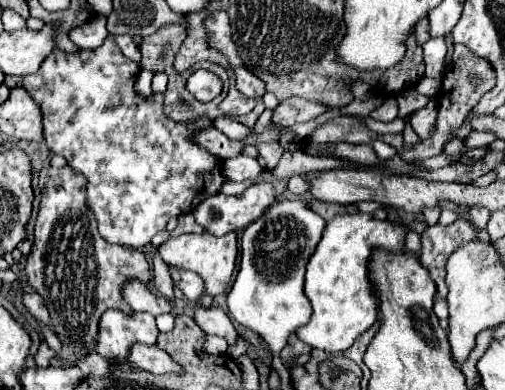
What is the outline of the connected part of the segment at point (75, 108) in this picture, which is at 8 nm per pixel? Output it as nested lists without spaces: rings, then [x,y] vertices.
[[[112,35],[106,37],[106,41],[98,47],[98,49],[92,49],[92,51],[76,51],[76,53],[66,53],[62,49],[54,49],[42,63],[42,67],[24,77],[22,79],[22,85],[24,89],[30,93],[30,97],[40,105],[42,109],[42,125],[44,125],[44,139],[46,139],[46,145],[52,153],[56,155],[62,155],[68,165],[76,171],[80,171],[84,177],[86,177],[86,205],[88,209],[94,213],[96,221],[98,221],[98,233],[108,241],[108,243],[116,243],[116,245],[122,245],[122,247],[134,247],[134,249],[140,249],[144,245],[148,245],[152,241],[152,237],[162,231],[166,227],[166,223],[170,221],[170,217],[178,217],[182,213],[188,213],[192,209],[196,209],[206,197],[210,195],[216,195],[220,191],[220,185],[226,181],[226,177],[222,175],[222,161],[216,159],[214,155],[210,155],[206,149],[198,147],[192,139],[190,139],[190,133],[194,129],[200,129],[200,127],[210,127],[210,119],[208,123],[202,123],[202,125],[192,125],[188,121],[188,125],[182,125],[182,121],[174,121],[170,117],[164,115],[164,95],[154,95],[154,99],[148,99],[148,97],[140,97],[136,91],[134,91],[134,81],[136,81],[136,75],[138,75],[140,67],[134,63],[134,61],[128,61]]]

